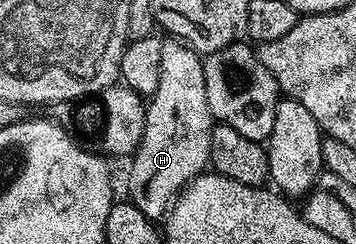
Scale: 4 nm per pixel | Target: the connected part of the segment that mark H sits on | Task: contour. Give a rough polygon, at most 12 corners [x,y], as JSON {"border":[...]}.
{"border":[[162,40],[127,196],[163,218],[209,168],[201,54]]}

